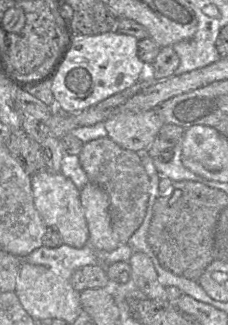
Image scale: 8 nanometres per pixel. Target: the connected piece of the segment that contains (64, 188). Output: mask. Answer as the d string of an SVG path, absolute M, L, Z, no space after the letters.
M40 170L30 176L34 205L46 227L56 230L63 244L70 247L82 248L89 244L87 223L80 201L80 190L73 181L61 172L51 173L48 170Z

